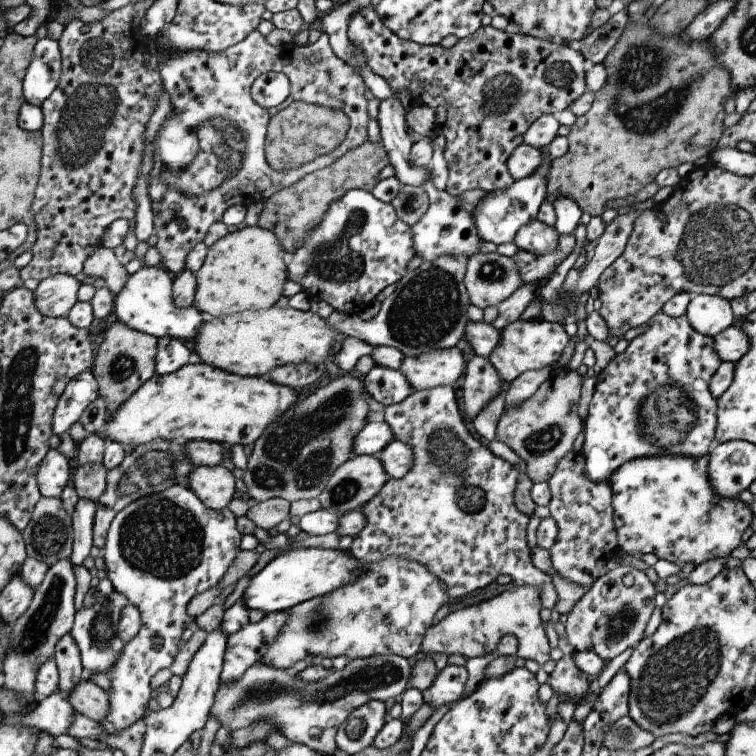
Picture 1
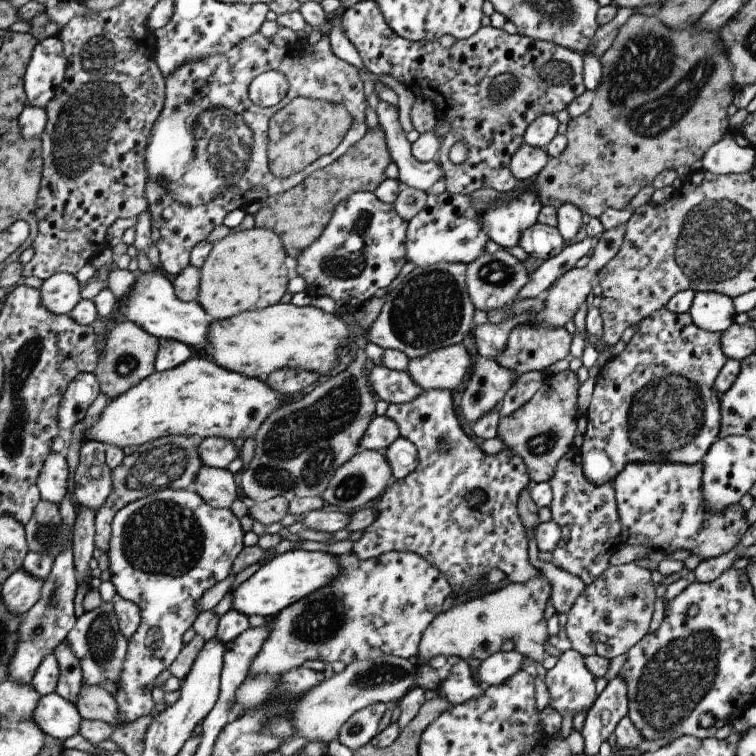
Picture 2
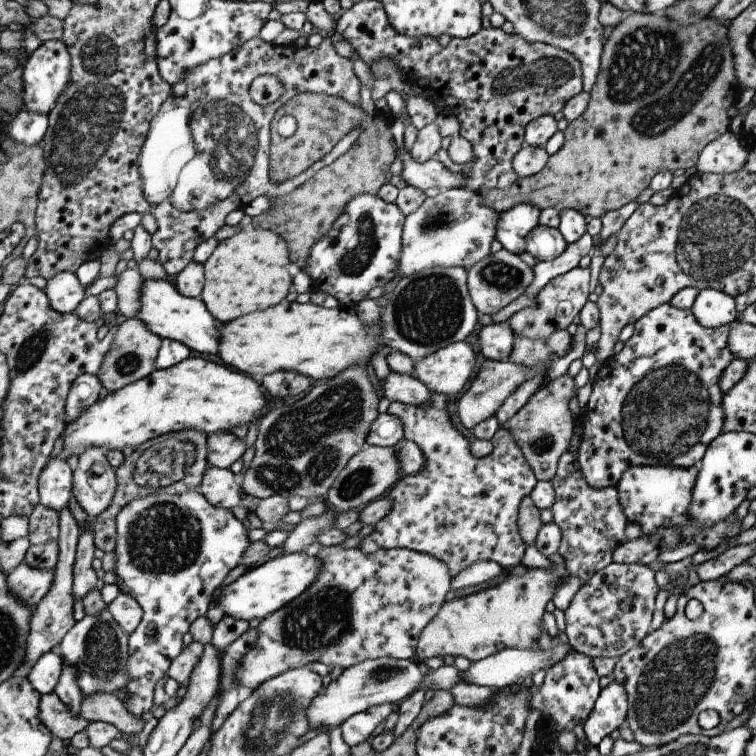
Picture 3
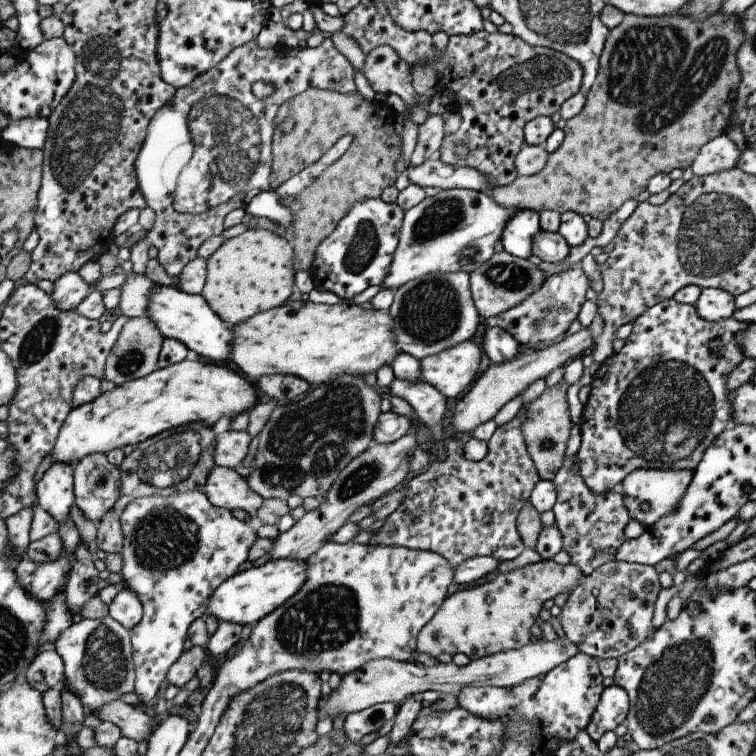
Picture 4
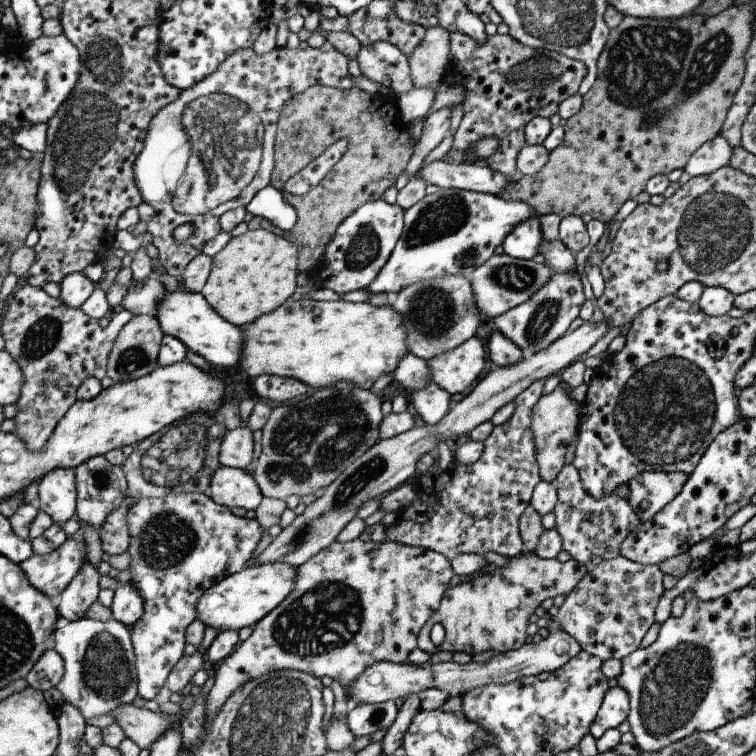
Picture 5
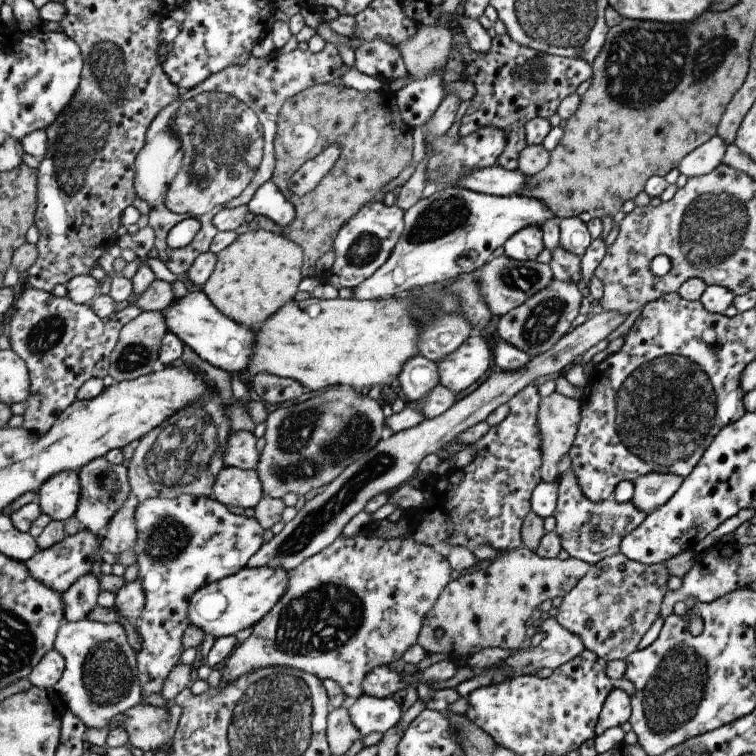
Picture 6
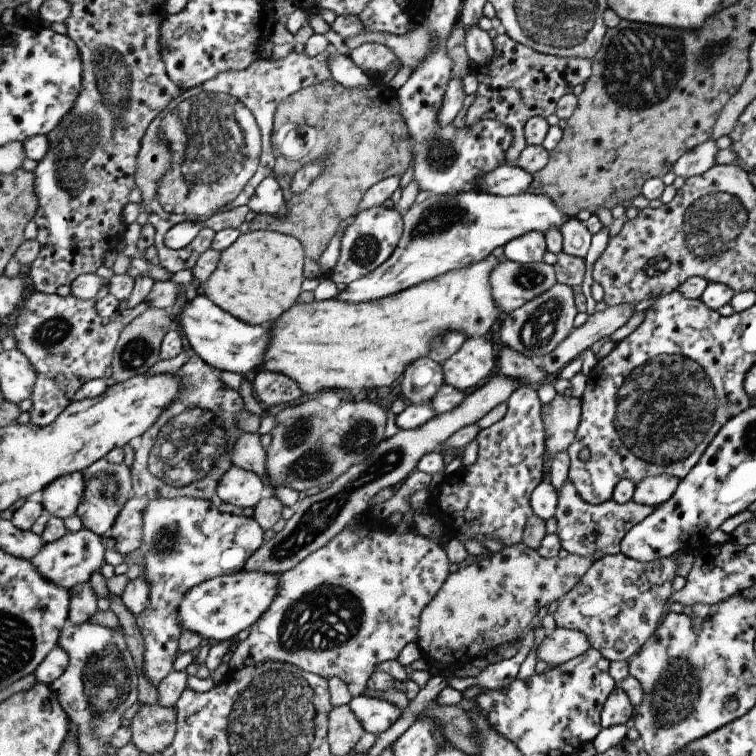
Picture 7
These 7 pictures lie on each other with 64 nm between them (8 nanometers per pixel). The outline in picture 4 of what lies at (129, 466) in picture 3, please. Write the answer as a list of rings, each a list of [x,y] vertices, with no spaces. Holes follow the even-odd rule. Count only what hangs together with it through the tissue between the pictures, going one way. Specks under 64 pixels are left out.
[[[202,422],[191,423],[191,425],[181,425],[178,428],[170,428],[160,432],[153,438],[144,440],[141,444],[136,446],[136,450],[132,454],[125,456],[122,465],[119,467],[120,480],[122,480],[122,488],[120,488],[120,498],[116,500],[114,508],[106,512],[106,516],[102,520],[96,522],[98,528],[98,538],[96,538],[96,544],[98,548],[106,553],[118,553],[122,550],[122,544],[124,544],[124,532],[122,532],[122,526],[120,526],[120,518],[124,508],[127,508],[134,500],[141,497],[148,496],[168,496],[170,494],[180,493],[184,491],[201,491],[206,486],[206,480],[210,476],[210,471],[217,465],[214,462],[214,445],[216,440],[216,434],[214,433],[212,426],[202,426]]]

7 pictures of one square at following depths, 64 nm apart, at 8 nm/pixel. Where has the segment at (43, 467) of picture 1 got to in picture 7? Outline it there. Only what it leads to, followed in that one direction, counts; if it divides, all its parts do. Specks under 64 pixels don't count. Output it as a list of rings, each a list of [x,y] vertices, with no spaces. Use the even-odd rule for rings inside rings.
[[[82,471],[66,474],[50,482],[42,492],[42,506],[51,516],[64,521],[76,515],[78,506],[84,498],[84,474]]]

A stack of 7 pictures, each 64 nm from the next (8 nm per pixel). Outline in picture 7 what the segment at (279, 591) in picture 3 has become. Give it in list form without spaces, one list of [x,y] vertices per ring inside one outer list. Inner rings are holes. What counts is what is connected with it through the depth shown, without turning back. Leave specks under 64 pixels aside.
[[[244,572],[224,574],[206,580],[184,594],[176,608],[183,630],[190,630],[205,642],[231,641],[237,635],[251,628],[272,604],[278,594],[278,578],[275,574]]]

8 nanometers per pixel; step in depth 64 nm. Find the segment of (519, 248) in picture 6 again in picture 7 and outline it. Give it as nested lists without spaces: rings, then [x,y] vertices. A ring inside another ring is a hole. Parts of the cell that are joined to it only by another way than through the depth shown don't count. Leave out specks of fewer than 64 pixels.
[[[536,231],[514,238],[504,246],[506,258],[518,263],[538,264],[544,262],[543,256],[546,252],[545,237]]]

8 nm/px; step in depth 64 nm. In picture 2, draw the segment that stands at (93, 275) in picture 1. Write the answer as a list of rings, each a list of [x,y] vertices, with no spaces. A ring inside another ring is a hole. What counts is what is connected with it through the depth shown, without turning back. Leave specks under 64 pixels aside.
[[[108,247],[106,250],[102,250],[100,254],[94,255],[94,258],[90,260],[92,268],[96,268],[100,271],[100,268],[108,266],[110,264],[110,274],[108,274],[108,289],[116,296],[117,304],[122,302],[122,298],[130,292],[130,288],[134,286],[136,282],[138,272],[130,272],[129,270],[120,270],[115,264],[112,248]]]

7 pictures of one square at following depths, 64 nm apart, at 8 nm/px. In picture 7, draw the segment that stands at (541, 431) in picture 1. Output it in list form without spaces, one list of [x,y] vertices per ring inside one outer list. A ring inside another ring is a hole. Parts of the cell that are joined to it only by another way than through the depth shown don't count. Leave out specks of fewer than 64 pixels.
[[[557,395],[548,406],[542,408],[545,450],[551,459],[543,466],[543,474],[550,474],[552,458],[558,452],[568,451],[575,442],[575,435],[581,422],[581,398]]]

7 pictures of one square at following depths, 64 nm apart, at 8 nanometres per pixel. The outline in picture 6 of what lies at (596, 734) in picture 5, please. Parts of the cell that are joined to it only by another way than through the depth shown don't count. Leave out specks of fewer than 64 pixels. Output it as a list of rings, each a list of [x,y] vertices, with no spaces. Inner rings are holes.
[[[620,688],[613,689],[602,706],[596,724],[597,735],[613,727],[622,727],[625,722],[629,722],[631,714],[631,697]]]

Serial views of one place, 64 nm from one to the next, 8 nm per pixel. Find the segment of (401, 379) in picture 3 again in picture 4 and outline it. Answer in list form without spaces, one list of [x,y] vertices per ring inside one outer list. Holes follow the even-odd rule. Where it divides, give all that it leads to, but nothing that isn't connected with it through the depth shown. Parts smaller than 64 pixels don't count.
[[[395,377],[389,388],[392,397],[404,398],[410,404],[415,417],[426,427],[427,432],[431,432],[437,448],[436,456],[444,460],[448,454],[444,446],[442,418],[448,408],[448,398],[433,388],[432,384],[423,381],[408,382]]]

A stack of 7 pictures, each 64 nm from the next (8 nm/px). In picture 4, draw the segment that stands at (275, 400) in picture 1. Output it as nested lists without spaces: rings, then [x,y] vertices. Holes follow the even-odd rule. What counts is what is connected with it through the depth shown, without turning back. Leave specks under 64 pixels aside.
[[[193,356],[181,361],[180,363],[158,369],[149,376],[126,382],[121,386],[116,386],[110,392],[100,394],[98,398],[89,404],[82,404],[78,408],[72,408],[66,416],[66,420],[60,426],[60,433],[54,448],[50,450],[50,455],[55,462],[60,464],[72,464],[80,462],[82,458],[96,453],[108,453],[124,446],[134,446],[141,444],[148,438],[153,438],[160,432],[178,426],[202,422],[202,426],[214,427],[218,420],[234,420],[242,412],[252,411],[259,402],[259,394],[253,382],[248,382],[240,374],[236,374],[227,365],[212,364],[205,360],[196,360]]]

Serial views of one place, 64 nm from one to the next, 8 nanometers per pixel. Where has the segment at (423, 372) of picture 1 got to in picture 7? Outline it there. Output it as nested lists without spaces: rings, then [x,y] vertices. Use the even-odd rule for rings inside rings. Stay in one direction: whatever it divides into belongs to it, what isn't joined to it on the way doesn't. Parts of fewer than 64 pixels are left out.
[[[484,337],[467,338],[462,348],[440,365],[444,383],[462,391],[484,384],[498,364],[494,347]]]

